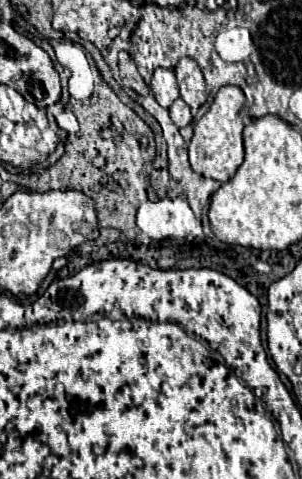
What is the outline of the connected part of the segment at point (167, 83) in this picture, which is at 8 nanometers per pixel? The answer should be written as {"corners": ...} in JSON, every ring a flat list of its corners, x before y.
{"corners":[[161,67,155,69,155,75,149,85,151,85,151,93,155,95,161,107,171,107,171,103,180,97,173,69,161,69]]}

